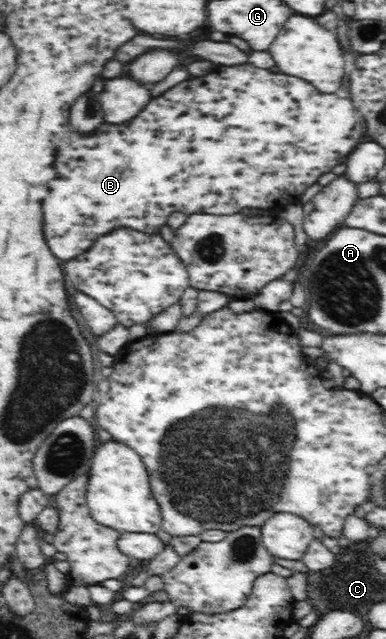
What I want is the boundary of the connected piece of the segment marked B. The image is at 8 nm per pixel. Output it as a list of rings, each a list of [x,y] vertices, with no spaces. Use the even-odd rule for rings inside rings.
[[[246,63],[246,65],[234,65],[234,67],[226,67],[226,65],[220,65],[216,71],[210,71],[210,73],[202,75],[202,77],[194,77],[194,79],[190,79],[190,81],[184,81],[184,83],[180,83],[180,85],[176,85],[176,87],[168,89],[166,93],[162,93],[160,97],[153,97],[152,101],[145,105],[144,119],[132,119],[128,121],[128,123],[130,123],[130,125],[118,125],[118,129],[110,129],[110,125],[102,125],[102,127],[98,127],[98,133],[94,133],[94,137],[86,137],[84,141],[82,141],[82,137],[74,137],[74,129],[70,129],[70,127],[68,127],[68,143],[56,143],[56,139],[52,139],[52,141],[54,141],[54,145],[56,145],[56,147],[54,147],[54,151],[50,151],[50,155],[52,157],[50,167],[54,169],[54,175],[52,175],[52,177],[54,177],[54,181],[50,181],[50,193],[45,197],[44,200],[44,233],[46,233],[46,239],[48,239],[48,245],[50,245],[52,253],[54,253],[58,259],[70,261],[70,259],[78,257],[78,254],[82,254],[87,250],[90,250],[91,247],[94,246],[94,243],[100,237],[103,237],[104,234],[108,233],[108,231],[121,228],[122,226],[125,226],[126,229],[145,231],[146,234],[160,234],[162,227],[167,225],[166,219],[172,213],[182,213],[187,217],[196,213],[213,214],[214,216],[226,216],[227,214],[240,214],[240,211],[242,211],[244,208],[260,208],[263,212],[266,213],[284,209],[284,207],[297,201],[309,187],[318,182],[320,177],[332,172],[332,169],[334,169],[334,167],[336,167],[340,161],[346,159],[347,155],[356,147],[356,145],[360,143],[360,139],[362,139],[362,135],[364,135],[365,121],[364,116],[358,111],[358,108],[356,108],[354,102],[344,94],[320,92],[302,78],[287,76],[286,74],[280,72],[272,72],[271,70],[267,69],[258,69],[258,67],[250,65],[250,63]]]

